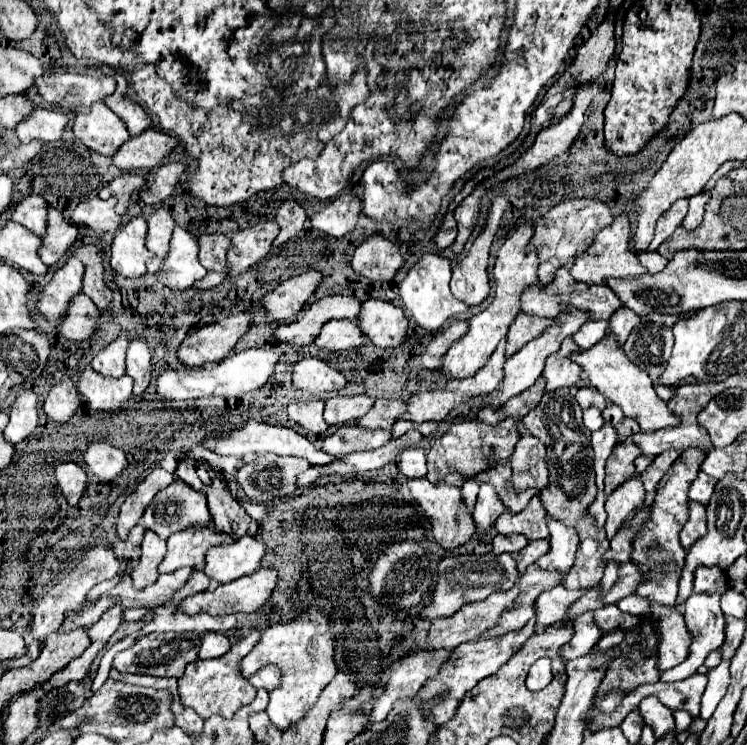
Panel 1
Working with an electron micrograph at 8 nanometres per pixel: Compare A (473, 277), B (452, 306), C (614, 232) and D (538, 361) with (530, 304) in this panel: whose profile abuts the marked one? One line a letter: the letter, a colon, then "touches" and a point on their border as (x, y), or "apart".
A: apart
B: apart
C: touches (582, 281)
D: touches (575, 309)

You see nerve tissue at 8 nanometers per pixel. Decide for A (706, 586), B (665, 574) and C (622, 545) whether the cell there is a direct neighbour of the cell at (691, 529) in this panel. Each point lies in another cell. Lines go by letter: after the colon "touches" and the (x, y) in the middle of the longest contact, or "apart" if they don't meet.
A: apart
B: touches (683, 527)
C: apart

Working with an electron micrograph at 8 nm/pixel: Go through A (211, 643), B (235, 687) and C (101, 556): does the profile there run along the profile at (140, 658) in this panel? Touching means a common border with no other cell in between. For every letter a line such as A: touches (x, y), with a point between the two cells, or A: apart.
A: touches (199, 647)
B: touches (185, 667)
C: apart

